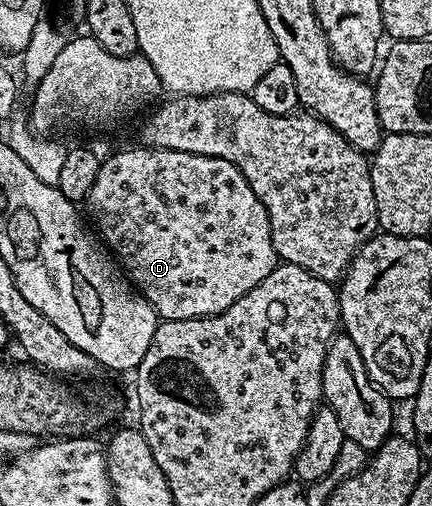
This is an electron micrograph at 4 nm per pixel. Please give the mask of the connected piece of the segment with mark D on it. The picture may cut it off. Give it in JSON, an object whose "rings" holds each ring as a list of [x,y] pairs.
{"rings":[[[137,146],[102,159],[100,173],[84,200],[94,218],[93,230],[125,268],[126,278],[154,306],[159,320],[219,315],[244,293],[256,289],[280,262],[272,245],[268,213],[236,165],[196,153]]]}

